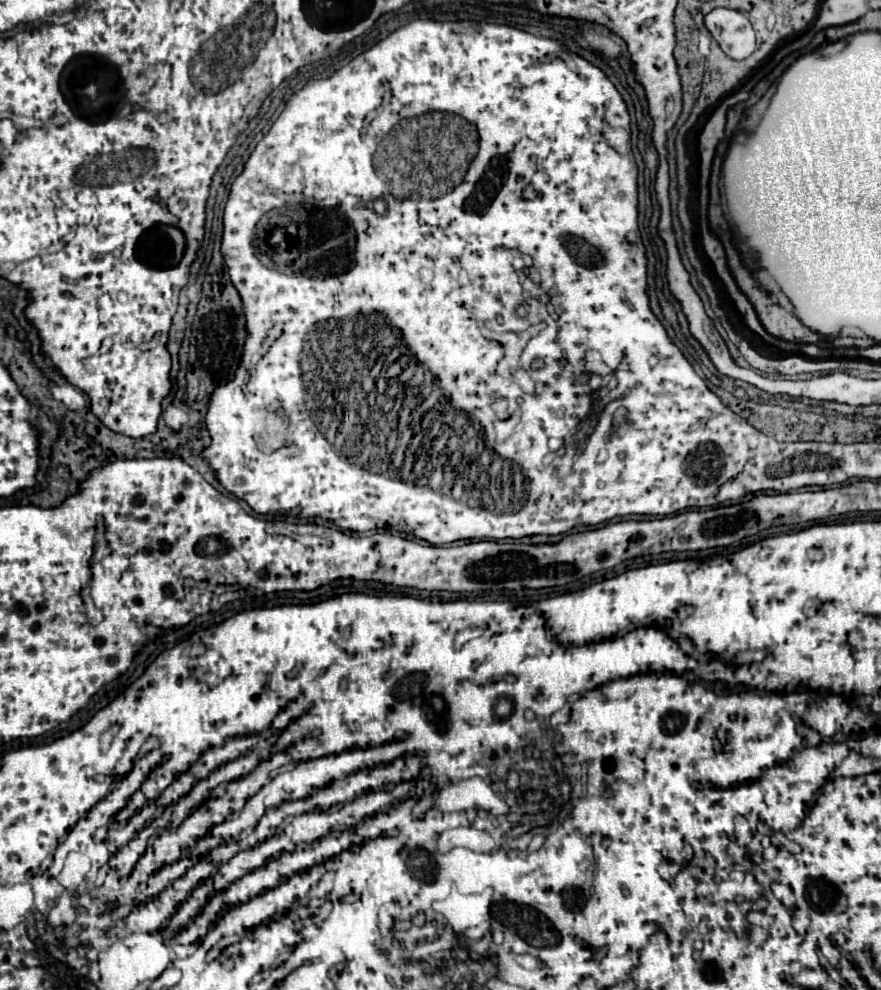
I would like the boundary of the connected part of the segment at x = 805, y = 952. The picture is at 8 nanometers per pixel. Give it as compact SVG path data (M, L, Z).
M813 932L801 936L801 968L809 970L809 966L821 966L819 942Z

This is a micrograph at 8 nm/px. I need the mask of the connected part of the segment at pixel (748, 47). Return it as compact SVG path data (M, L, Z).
M715 8L711 14L707 14L705 26L727 56L743 60L753 54L755 32L751 22L741 12L729 8Z

